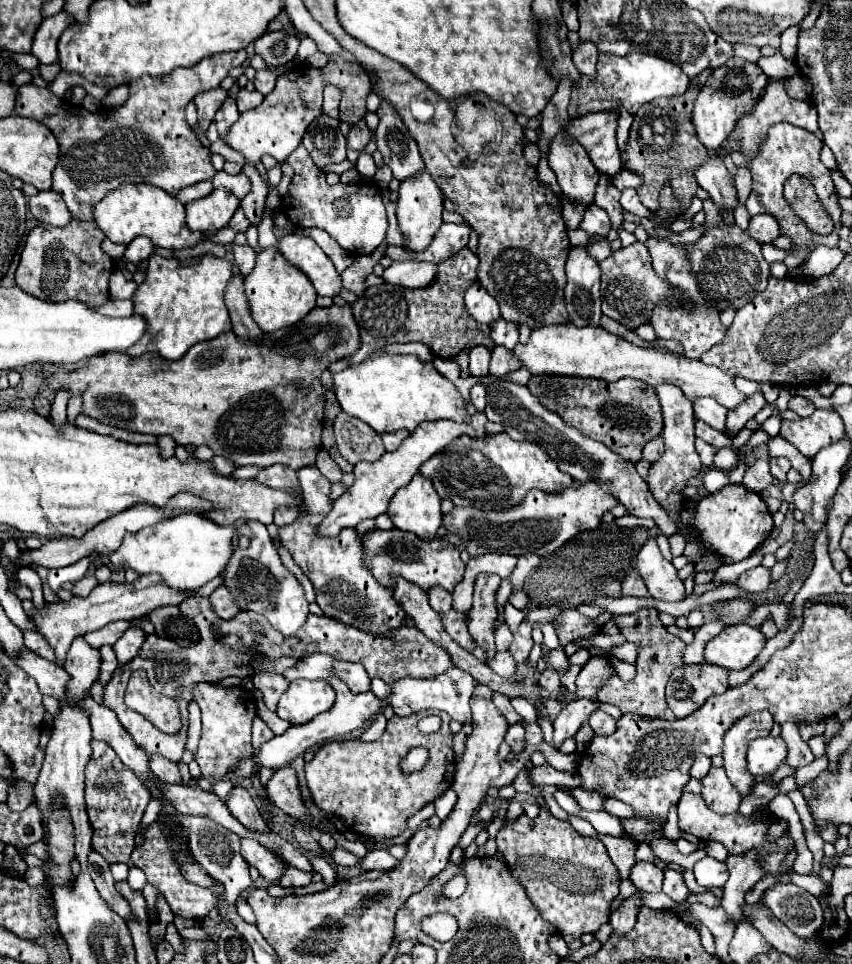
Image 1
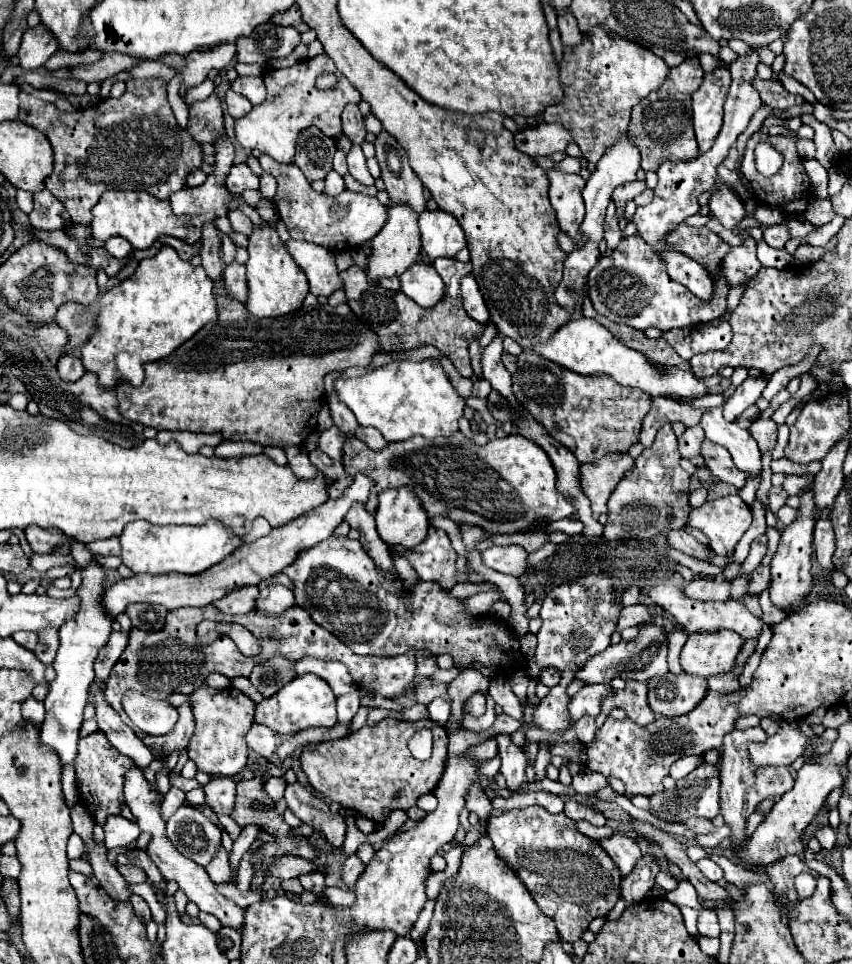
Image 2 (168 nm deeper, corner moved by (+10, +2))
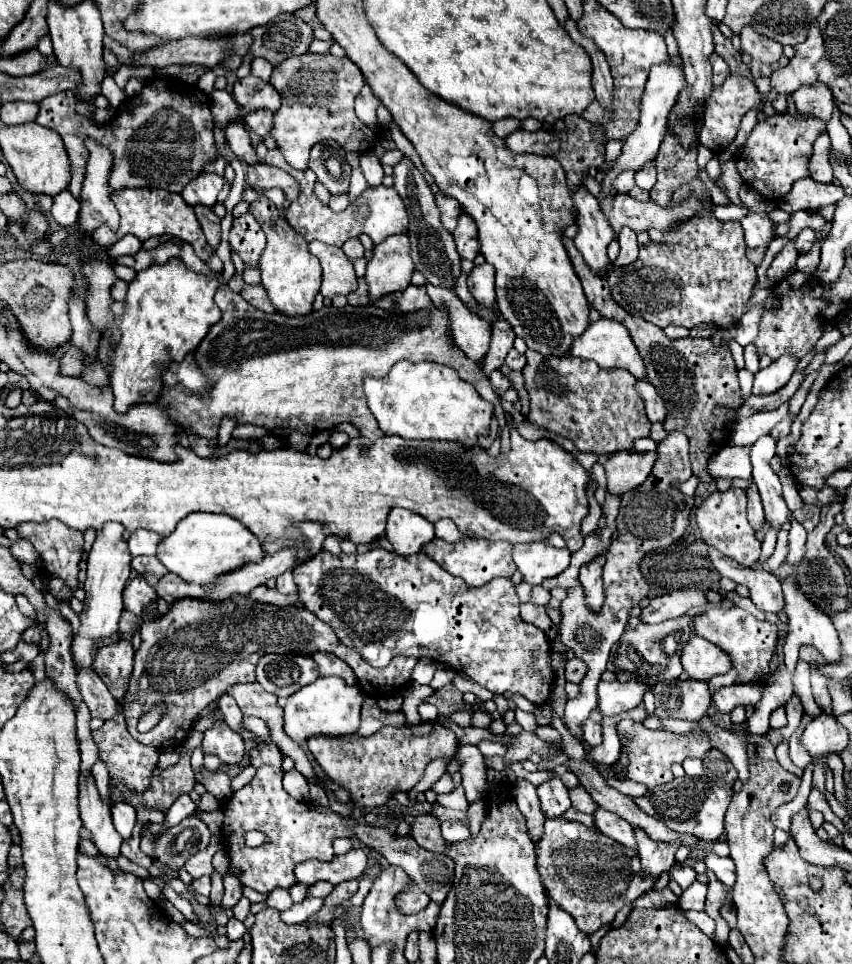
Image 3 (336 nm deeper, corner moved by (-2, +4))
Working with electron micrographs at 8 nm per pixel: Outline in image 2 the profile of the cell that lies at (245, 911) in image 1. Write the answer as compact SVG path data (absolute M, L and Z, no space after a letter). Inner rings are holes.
M220 846L213 860L206 866L206 871L215 884L230 882L230 865L228 853Z

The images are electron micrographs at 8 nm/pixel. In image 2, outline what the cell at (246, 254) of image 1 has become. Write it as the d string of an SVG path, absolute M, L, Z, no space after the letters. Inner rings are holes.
M234 261L232 265L228 265L224 269L222 279L224 279L224 285L226 285L230 297L236 299L236 301L240 301L240 303L246 303L246 299L248 299L248 285L246 285L244 265L238 265Z

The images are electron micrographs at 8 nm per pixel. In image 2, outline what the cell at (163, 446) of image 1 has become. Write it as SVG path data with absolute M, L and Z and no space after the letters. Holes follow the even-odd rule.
M158 431L156 441L158 441L158 443L162 443L162 445L164 445L164 443L176 441L187 453L198 453L198 451L200 451L200 447L204 447L204 445L216 447L216 445L222 441L222 433L198 435L198 433L190 433L188 431Z

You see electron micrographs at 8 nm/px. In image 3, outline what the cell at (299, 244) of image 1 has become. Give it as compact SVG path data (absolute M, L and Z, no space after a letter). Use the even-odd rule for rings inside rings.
M310 241L310 253L318 257L322 263L322 289L320 293L328 299L336 295L348 295L356 291L356 275L350 259L344 255L340 247L324 245L320 241Z

